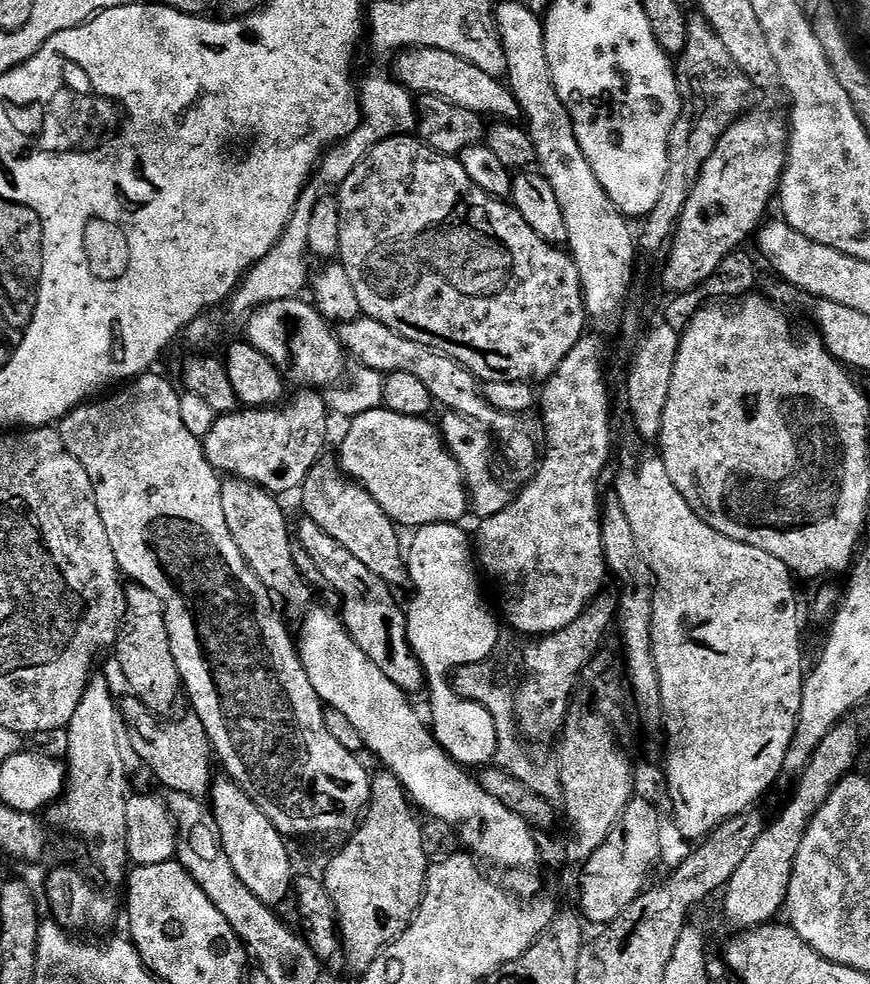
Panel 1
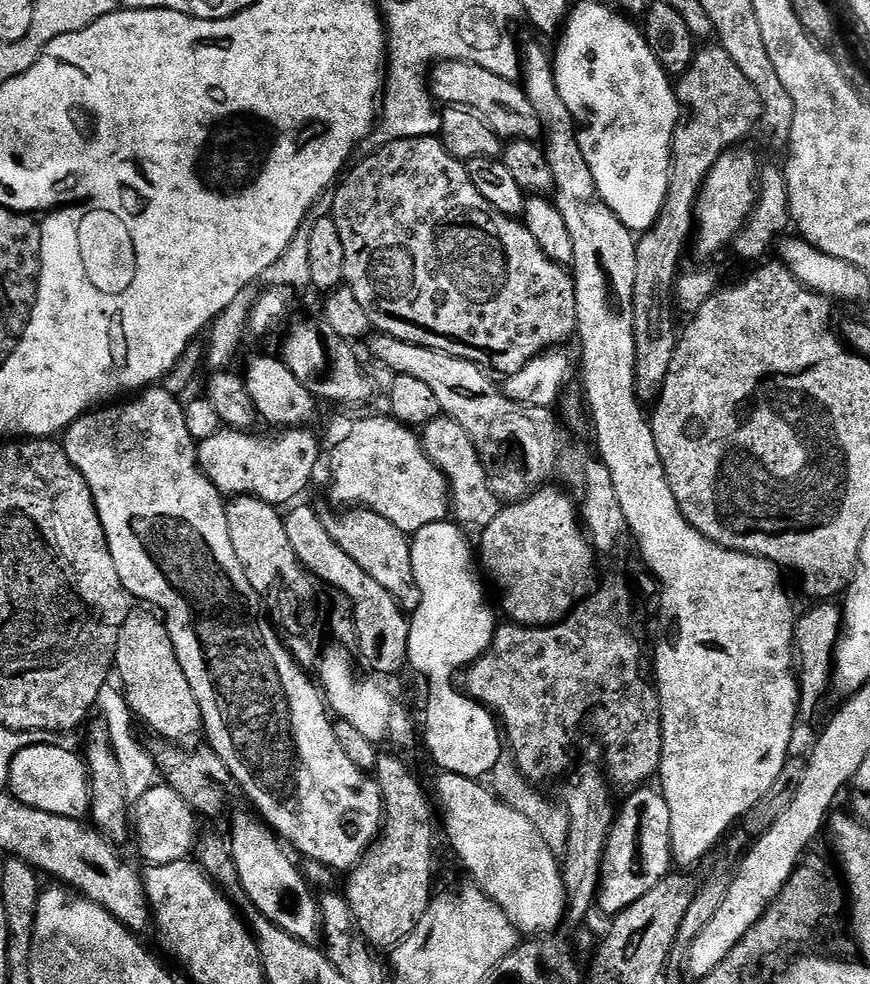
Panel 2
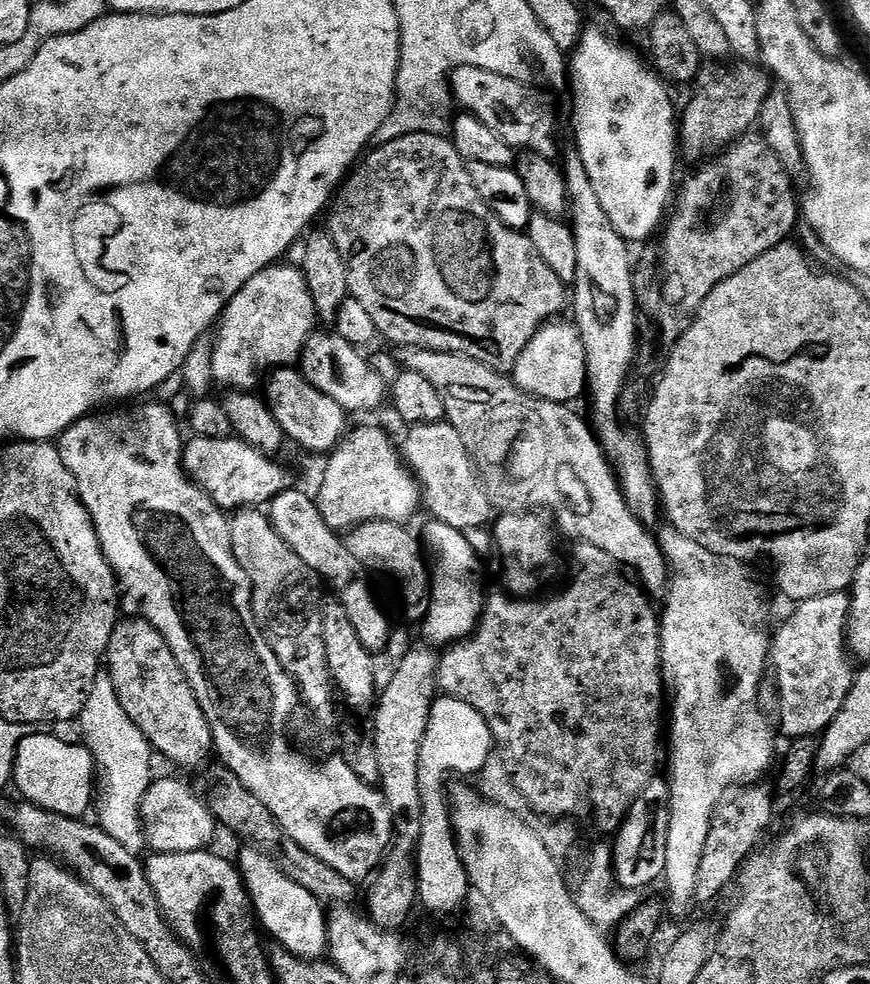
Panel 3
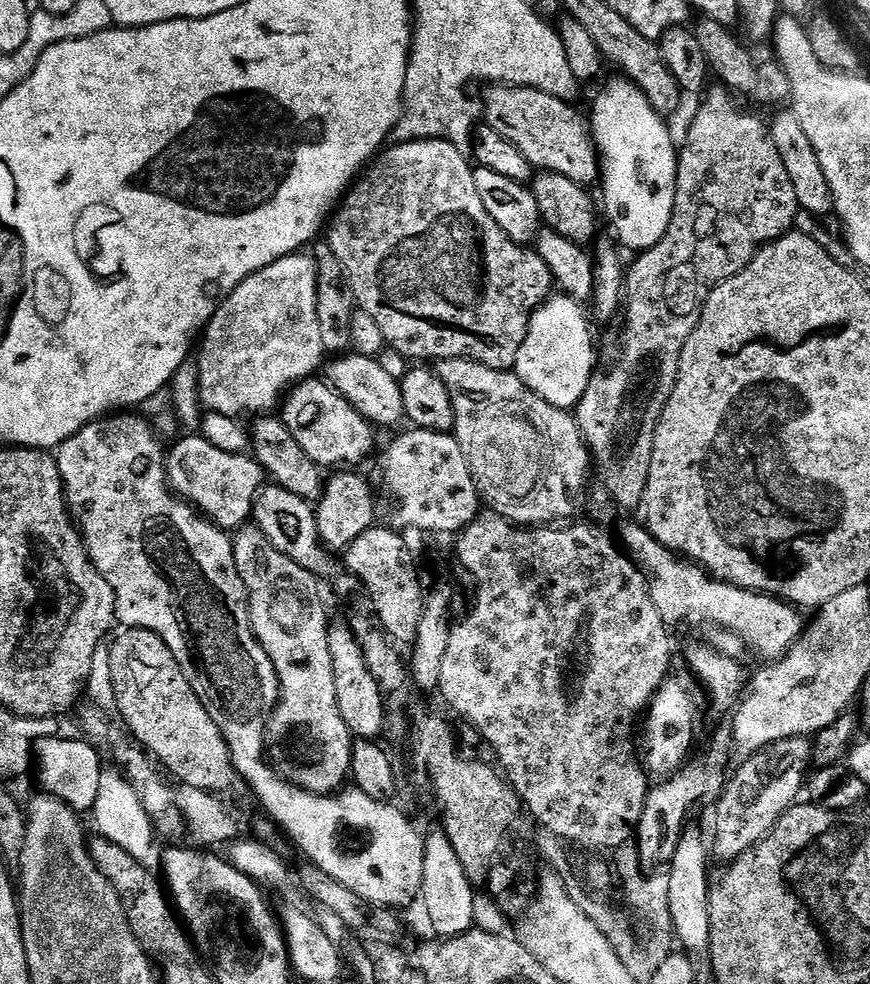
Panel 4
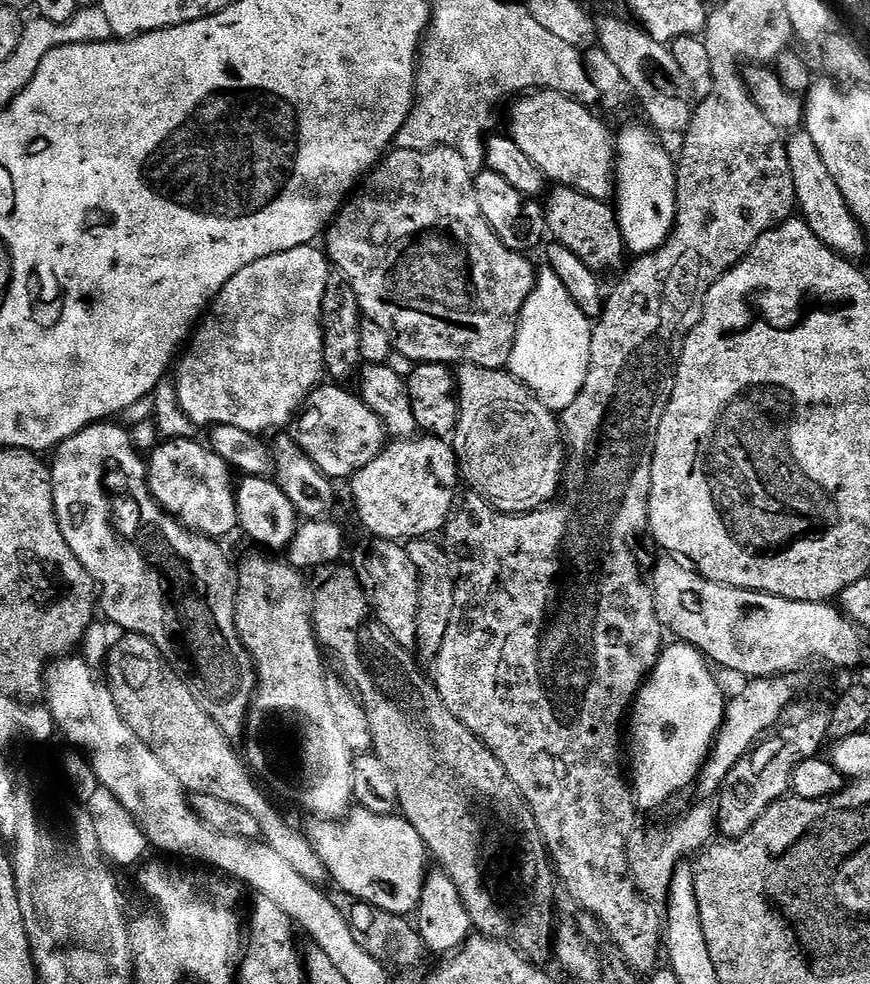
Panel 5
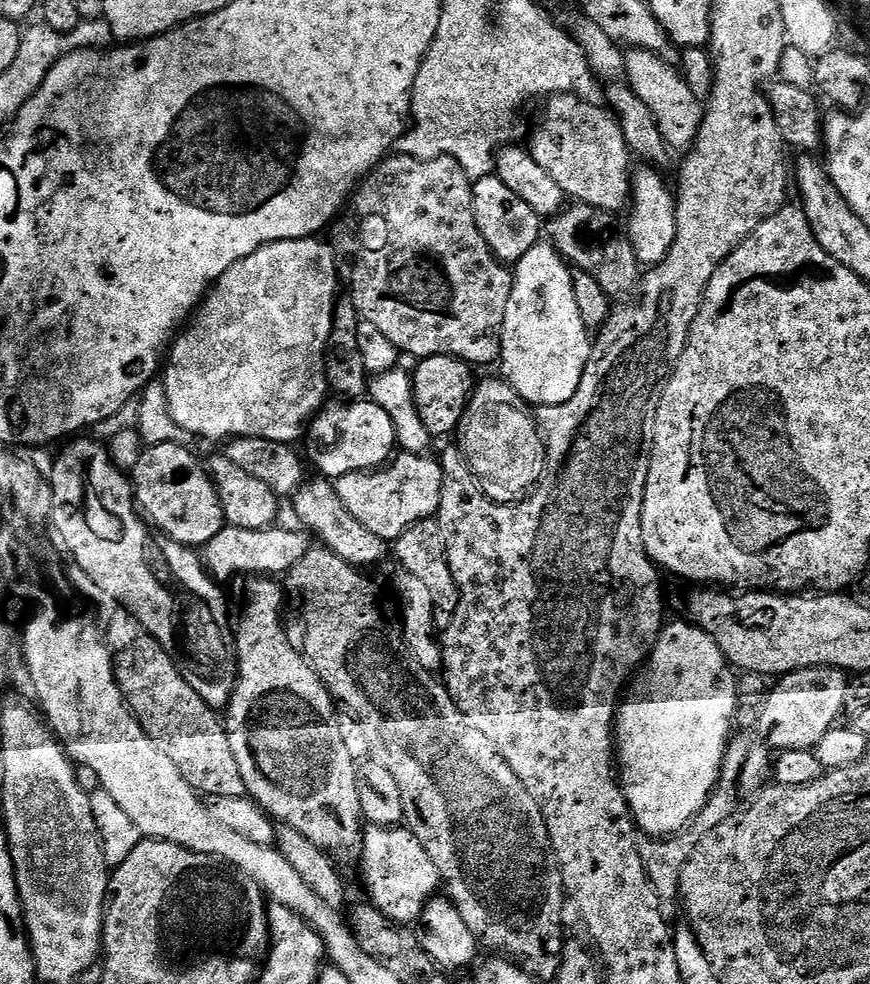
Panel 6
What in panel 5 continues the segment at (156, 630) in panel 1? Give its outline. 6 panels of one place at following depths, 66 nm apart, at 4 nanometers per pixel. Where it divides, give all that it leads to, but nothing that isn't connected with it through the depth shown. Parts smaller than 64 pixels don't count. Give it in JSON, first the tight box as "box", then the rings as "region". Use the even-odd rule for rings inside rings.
{"box":[106,634,330,885],"region":[[[135,634],[121,637],[108,656],[106,683],[126,726],[130,726],[130,730],[134,730],[134,734],[158,754],[162,766],[178,778],[185,793],[218,798],[221,802],[230,802],[230,806],[246,810],[246,814],[258,821],[260,839],[270,846],[270,850],[276,851],[301,878],[306,878],[306,882],[327,885],[330,877],[326,862],[318,858],[318,850],[314,850],[301,829],[299,832],[268,801],[269,793],[254,779],[241,753],[240,756],[236,753],[232,745],[235,743],[220,729],[218,722],[206,714],[188,683],[161,654],[155,642]]]}

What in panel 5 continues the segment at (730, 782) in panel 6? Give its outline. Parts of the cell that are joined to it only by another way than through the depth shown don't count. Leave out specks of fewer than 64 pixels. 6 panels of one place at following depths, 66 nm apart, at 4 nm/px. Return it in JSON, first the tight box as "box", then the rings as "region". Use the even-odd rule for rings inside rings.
{"box":[627,800,719,904],"region":[[[702,800],[696,804],[698,805],[670,825],[656,840],[652,839],[643,828],[637,828],[627,840],[628,865],[637,881],[637,888],[641,895],[647,896],[653,903],[660,904],[669,899],[669,892],[676,880],[674,874],[680,860],[699,853],[715,837],[713,834],[716,834],[719,821],[717,803]]]}

